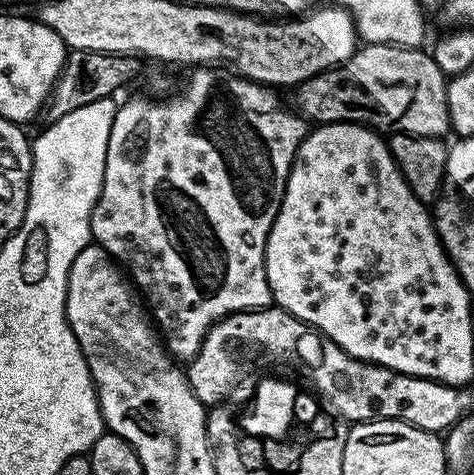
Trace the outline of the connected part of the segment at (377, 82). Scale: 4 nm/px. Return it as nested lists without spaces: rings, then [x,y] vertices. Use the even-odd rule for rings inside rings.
[[[392,44],[359,45],[347,62],[299,82],[293,105],[310,124],[356,122],[387,135],[442,138],[451,133],[448,78],[440,72],[433,53],[424,51]]]

